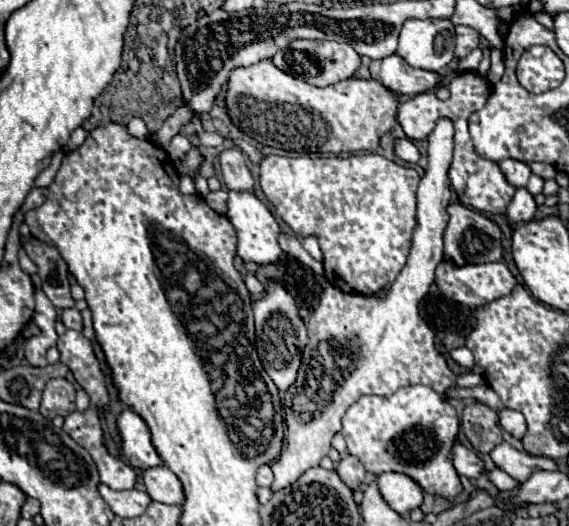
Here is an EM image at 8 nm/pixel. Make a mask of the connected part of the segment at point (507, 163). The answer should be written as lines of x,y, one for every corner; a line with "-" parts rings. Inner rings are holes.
505,158
499,162
507,182
515,188
521,188
521,186
527,186
529,182
529,176
531,176
531,168
525,164
525,162
517,162
513,158

